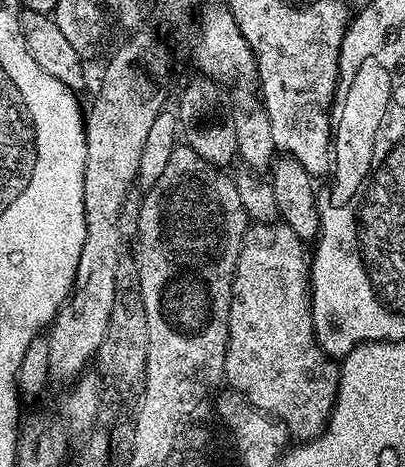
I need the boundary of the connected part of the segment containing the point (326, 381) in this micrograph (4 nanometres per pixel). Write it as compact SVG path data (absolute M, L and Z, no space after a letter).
M281 220L273 222L254 222L247 229L246 239L242 242L240 256L236 264L234 273L234 283L232 284L232 304L230 305L230 339L226 349L226 376L225 381L231 382L233 389L243 395L247 402L255 406L257 410L262 410L269 414L271 418L282 423L286 428L287 435L299 443L309 442L312 438L317 438L326 428L330 421L330 414L334 410L334 401L338 399L338 375L340 366L335 359L323 352L320 344L314 335L314 325L312 324L312 312L310 311L310 262L308 261L308 250L300 236L292 232L292 228Z

